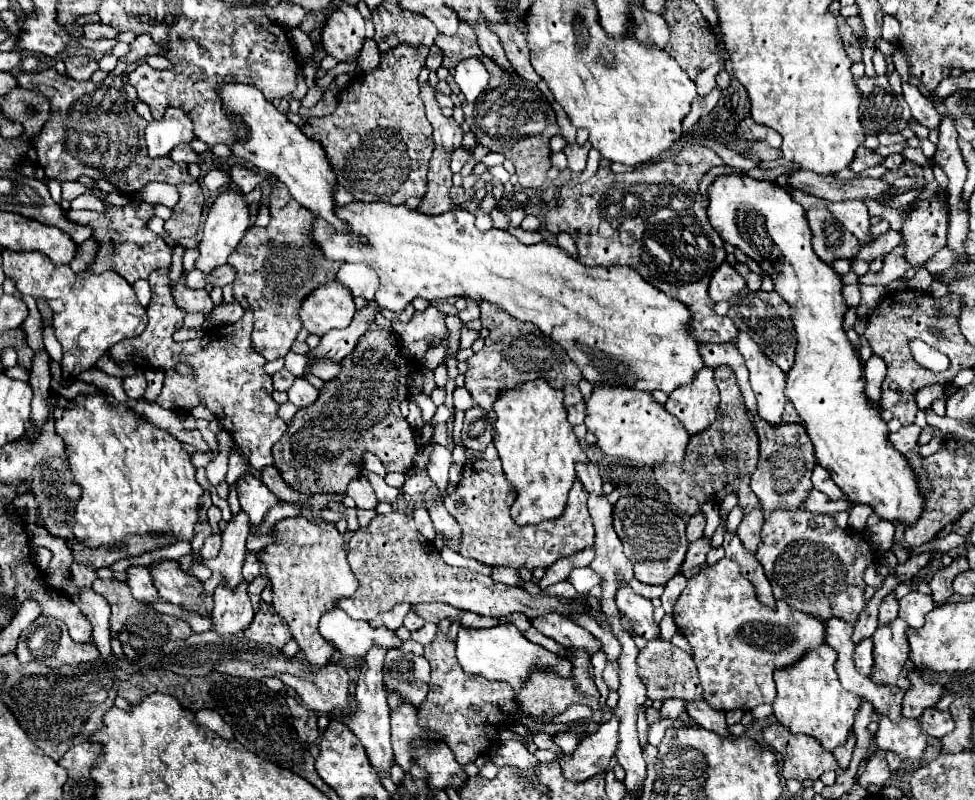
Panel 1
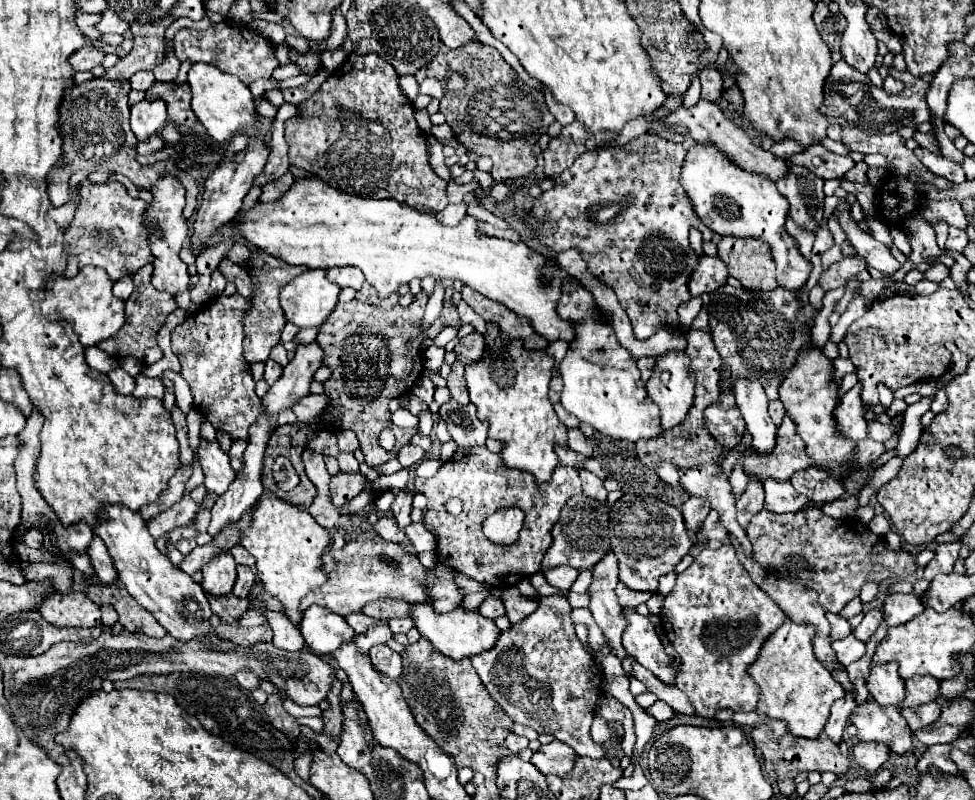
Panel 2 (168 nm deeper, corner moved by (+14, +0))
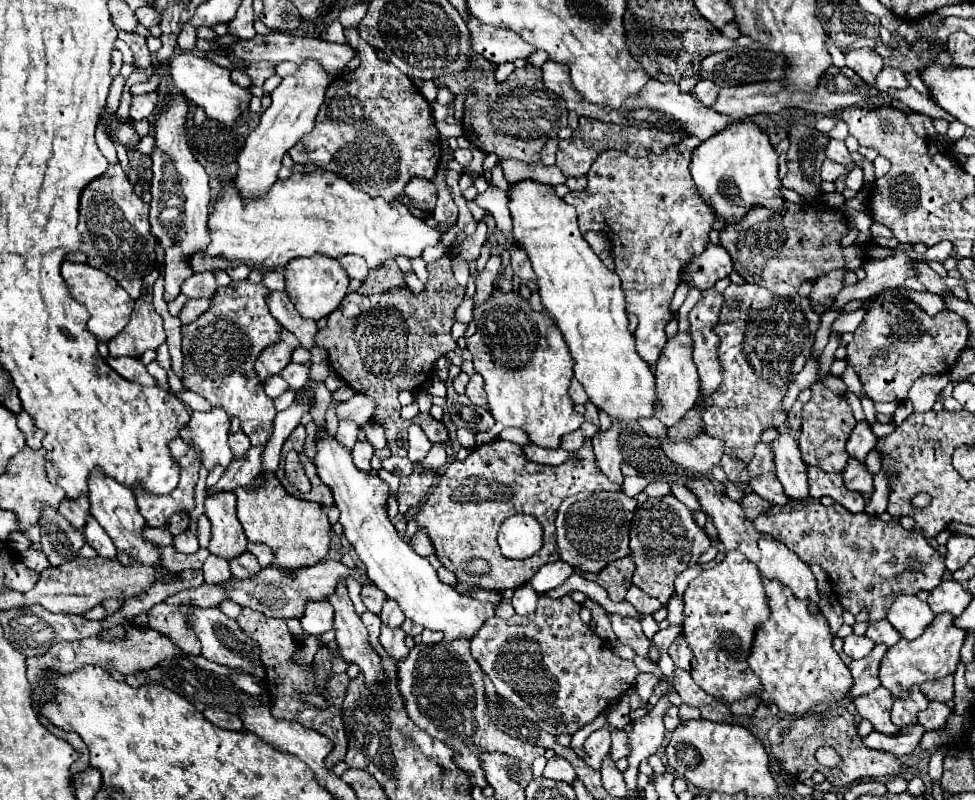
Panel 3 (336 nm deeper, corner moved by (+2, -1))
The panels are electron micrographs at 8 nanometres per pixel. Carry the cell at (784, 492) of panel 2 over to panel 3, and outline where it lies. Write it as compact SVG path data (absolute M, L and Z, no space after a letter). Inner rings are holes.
M770 474L762 476L762 478L754 478L754 480L748 480L752 492L756 492L758 496L762 496L764 500L768 500L772 506L786 506L790 504L790 498L786 498L786 492L782 488L782 484L772 478Z

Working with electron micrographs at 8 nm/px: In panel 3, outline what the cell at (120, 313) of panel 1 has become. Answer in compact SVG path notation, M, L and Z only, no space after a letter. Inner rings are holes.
M66 260L62 264L62 278L66 280L66 284L70 288L70 296L88 308L88 312L90 312L88 330L96 336L98 342L108 342L110 338L120 334L120 330L130 320L134 300L128 296L128 292L112 276L106 276L106 272L92 268L88 264L74 264L74 262Z

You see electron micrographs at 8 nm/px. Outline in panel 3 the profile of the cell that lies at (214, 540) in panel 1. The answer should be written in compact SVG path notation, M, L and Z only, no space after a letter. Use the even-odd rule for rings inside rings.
M182 532L182 534L174 536L174 548L182 554L194 554L194 552L198 552L200 544L192 532Z

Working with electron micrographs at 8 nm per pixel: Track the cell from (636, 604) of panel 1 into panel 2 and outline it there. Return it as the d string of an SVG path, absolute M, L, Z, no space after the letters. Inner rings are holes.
M624 609L628 617L628 627L622 633L624 649L648 671L652 671L662 683L674 685L676 667L666 655L662 641L656 633L656 627L648 621L648 617L638 615L636 609Z

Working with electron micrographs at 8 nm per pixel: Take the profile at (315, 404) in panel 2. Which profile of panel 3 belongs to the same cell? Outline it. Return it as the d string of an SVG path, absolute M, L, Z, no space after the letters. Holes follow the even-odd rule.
M354 394L350 400L340 402L336 406L336 416L338 418L348 418L348 420L356 422L358 426L368 424L372 414L374 414L374 400L366 398L364 394Z

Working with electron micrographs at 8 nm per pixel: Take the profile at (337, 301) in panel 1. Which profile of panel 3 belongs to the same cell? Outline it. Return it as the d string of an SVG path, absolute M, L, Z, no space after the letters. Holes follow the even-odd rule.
M296 258L296 262L290 262L284 268L286 276L286 294L290 294L290 300L294 302L296 310L302 314L302 318L308 320L320 320L332 314L338 304L348 294L348 274L342 270L342 266L332 258Z

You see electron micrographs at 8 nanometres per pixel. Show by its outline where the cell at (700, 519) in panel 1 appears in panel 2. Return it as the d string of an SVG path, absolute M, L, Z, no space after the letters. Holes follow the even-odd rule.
M694 495L682 505L682 515L684 515L686 527L688 527L690 531L694 531L694 529L706 519L708 513L710 513L708 501L704 501L704 499L700 499L700 497L694 497Z

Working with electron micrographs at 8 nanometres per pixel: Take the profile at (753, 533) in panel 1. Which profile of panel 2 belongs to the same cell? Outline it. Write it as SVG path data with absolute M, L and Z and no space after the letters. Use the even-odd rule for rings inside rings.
M750 477L748 485L744 489L744 493L736 499L736 507L738 507L738 523L742 527L746 527L756 513L760 513L764 509L764 489L762 489L762 481L758 481L758 477Z

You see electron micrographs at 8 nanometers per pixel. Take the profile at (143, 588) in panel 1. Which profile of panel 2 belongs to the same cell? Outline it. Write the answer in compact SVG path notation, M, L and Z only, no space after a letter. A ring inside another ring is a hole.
M94 535L94 539L90 541L88 557L90 557L90 563L92 563L92 567L94 567L94 571L96 571L98 579L100 579L100 583L110 585L110 583L114 583L114 581L118 579L118 575L116 575L116 571L114 571L114 563L112 563L112 559L110 559L110 555L108 555L108 549L106 549L104 541L102 541L100 537L96 537L96 535Z

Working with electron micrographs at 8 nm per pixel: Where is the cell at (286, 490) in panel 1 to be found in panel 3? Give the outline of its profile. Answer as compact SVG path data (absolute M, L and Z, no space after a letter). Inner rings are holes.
M236 432L236 434L230 434L230 450L234 452L234 458L238 458L238 460L242 460L244 456L246 456L246 452L250 450L250 440L246 438L246 434L242 434L242 432Z

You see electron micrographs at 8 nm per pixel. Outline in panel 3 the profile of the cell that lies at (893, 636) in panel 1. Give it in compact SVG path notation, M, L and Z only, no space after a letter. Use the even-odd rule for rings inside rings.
M920 688L910 690L910 694L906 698L894 698L894 706L892 706L892 722L900 728L914 724L916 722L916 714L920 710L924 710L928 706L928 698L920 692Z

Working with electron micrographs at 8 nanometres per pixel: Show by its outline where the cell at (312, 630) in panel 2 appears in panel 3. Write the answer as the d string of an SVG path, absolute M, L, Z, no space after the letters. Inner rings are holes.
M328 600L308 602L306 612L302 616L302 630L310 636L320 636L334 626L334 608Z

